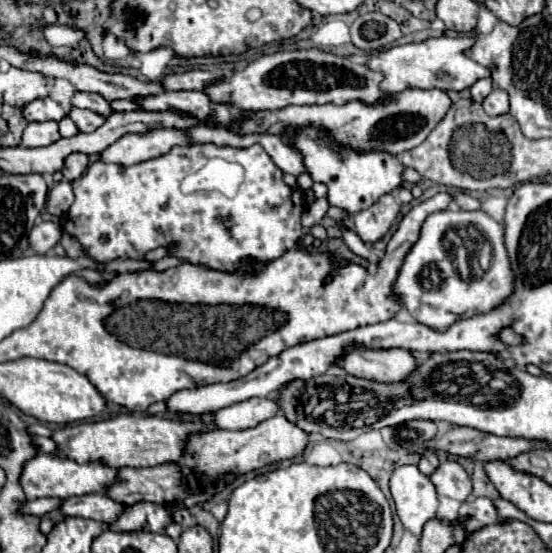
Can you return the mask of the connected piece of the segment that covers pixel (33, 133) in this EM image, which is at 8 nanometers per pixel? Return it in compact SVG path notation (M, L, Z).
M45 121L45 123L29 123L27 129L23 131L23 147L45 147L61 139L59 127L55 121Z

